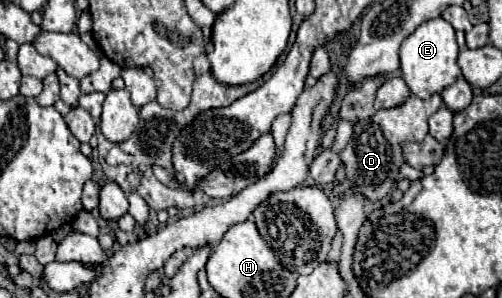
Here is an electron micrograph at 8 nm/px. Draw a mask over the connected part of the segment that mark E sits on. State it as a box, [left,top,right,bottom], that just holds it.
[401,19,461,99]

